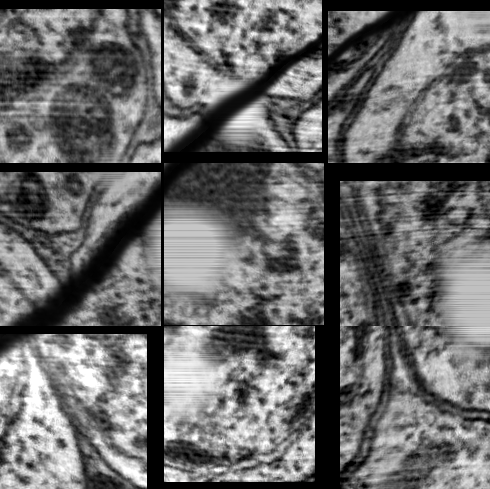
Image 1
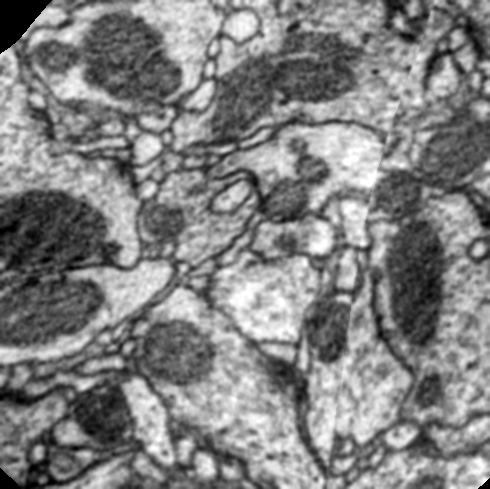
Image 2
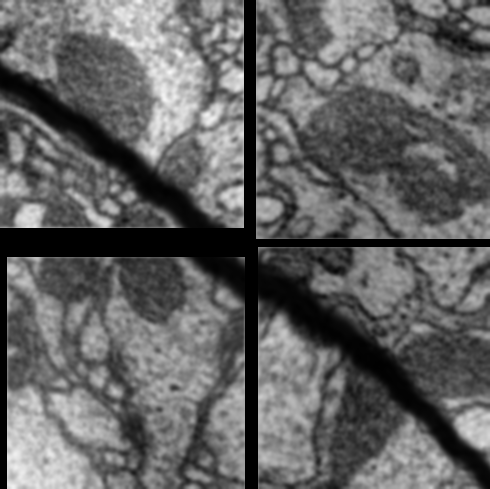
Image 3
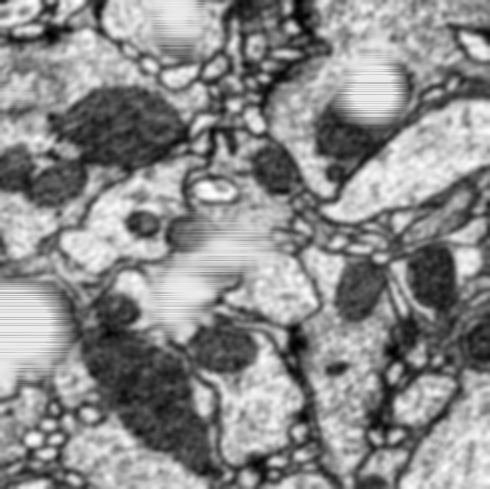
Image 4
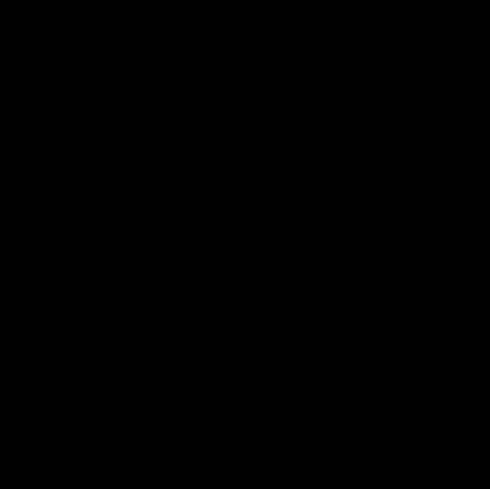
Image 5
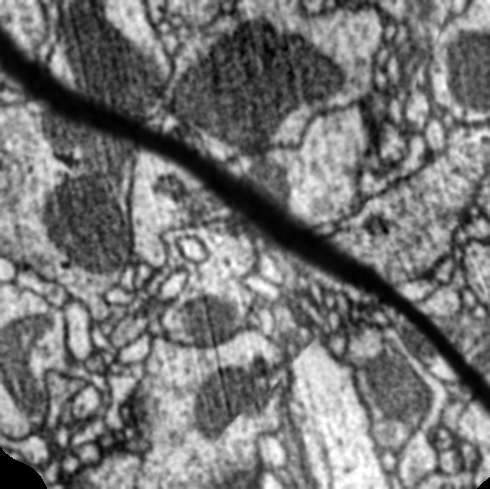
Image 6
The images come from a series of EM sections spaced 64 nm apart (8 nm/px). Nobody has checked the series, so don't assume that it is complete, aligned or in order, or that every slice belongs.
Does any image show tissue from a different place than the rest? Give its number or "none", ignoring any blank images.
1

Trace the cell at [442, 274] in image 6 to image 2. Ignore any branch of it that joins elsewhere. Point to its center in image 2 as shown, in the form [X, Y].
[232, 469]

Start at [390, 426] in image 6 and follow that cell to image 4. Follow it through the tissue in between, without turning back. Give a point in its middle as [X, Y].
[452, 214]

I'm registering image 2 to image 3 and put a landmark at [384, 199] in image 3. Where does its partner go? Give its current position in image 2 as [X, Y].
[299, 114]

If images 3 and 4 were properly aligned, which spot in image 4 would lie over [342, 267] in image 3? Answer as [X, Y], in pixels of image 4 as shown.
[133, 235]

